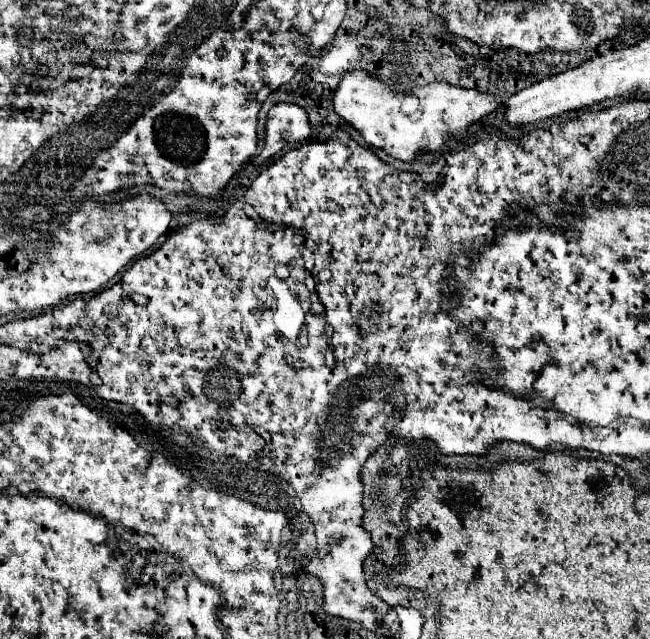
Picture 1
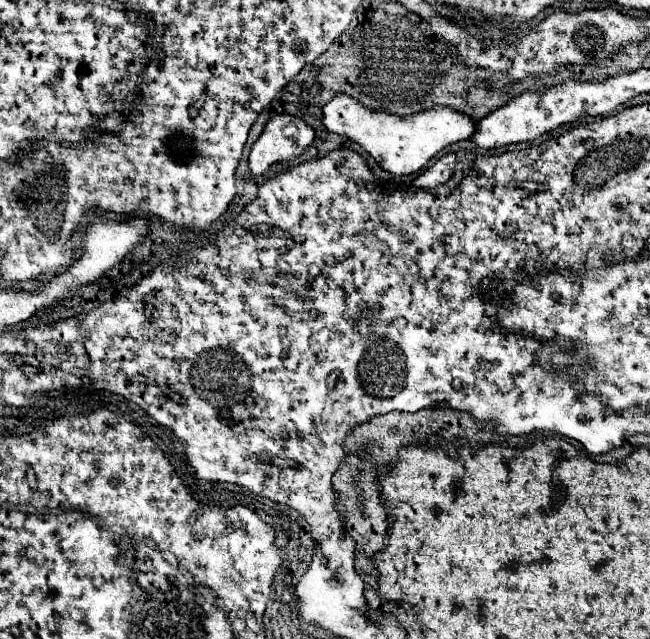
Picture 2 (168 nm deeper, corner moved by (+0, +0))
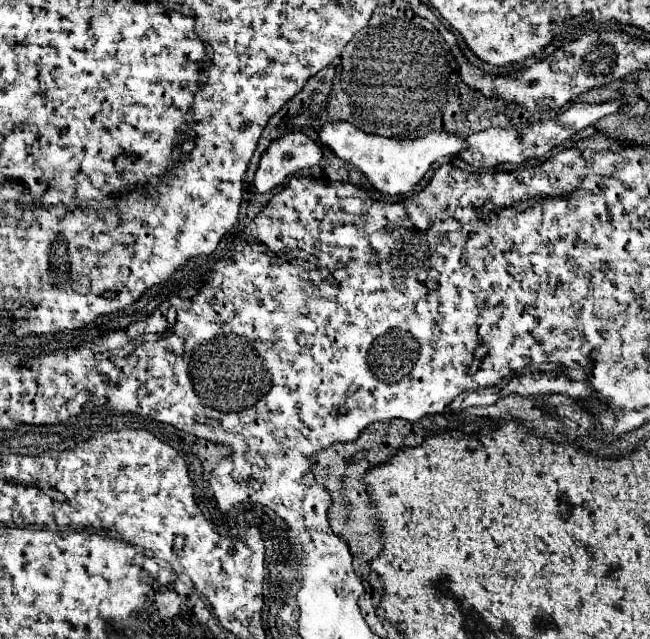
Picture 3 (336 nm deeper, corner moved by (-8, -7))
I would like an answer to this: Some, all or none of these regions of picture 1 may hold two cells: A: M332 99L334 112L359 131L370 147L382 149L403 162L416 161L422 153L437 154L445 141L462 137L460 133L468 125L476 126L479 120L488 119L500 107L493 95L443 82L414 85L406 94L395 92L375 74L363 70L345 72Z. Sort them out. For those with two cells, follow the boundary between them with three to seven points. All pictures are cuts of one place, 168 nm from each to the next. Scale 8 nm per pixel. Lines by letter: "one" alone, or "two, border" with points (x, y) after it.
A: one

